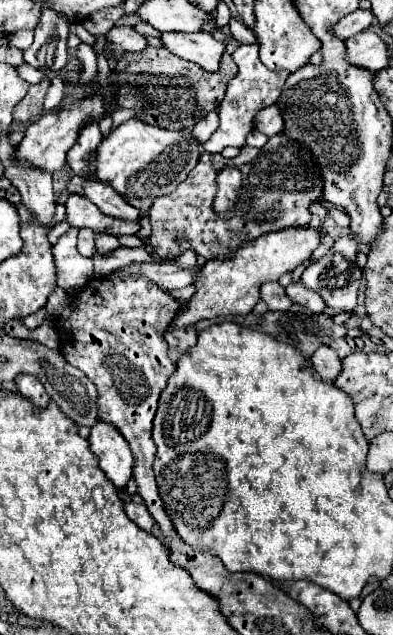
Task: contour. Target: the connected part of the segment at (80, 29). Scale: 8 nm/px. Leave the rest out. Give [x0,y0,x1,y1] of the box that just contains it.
[69,23,97,47]

